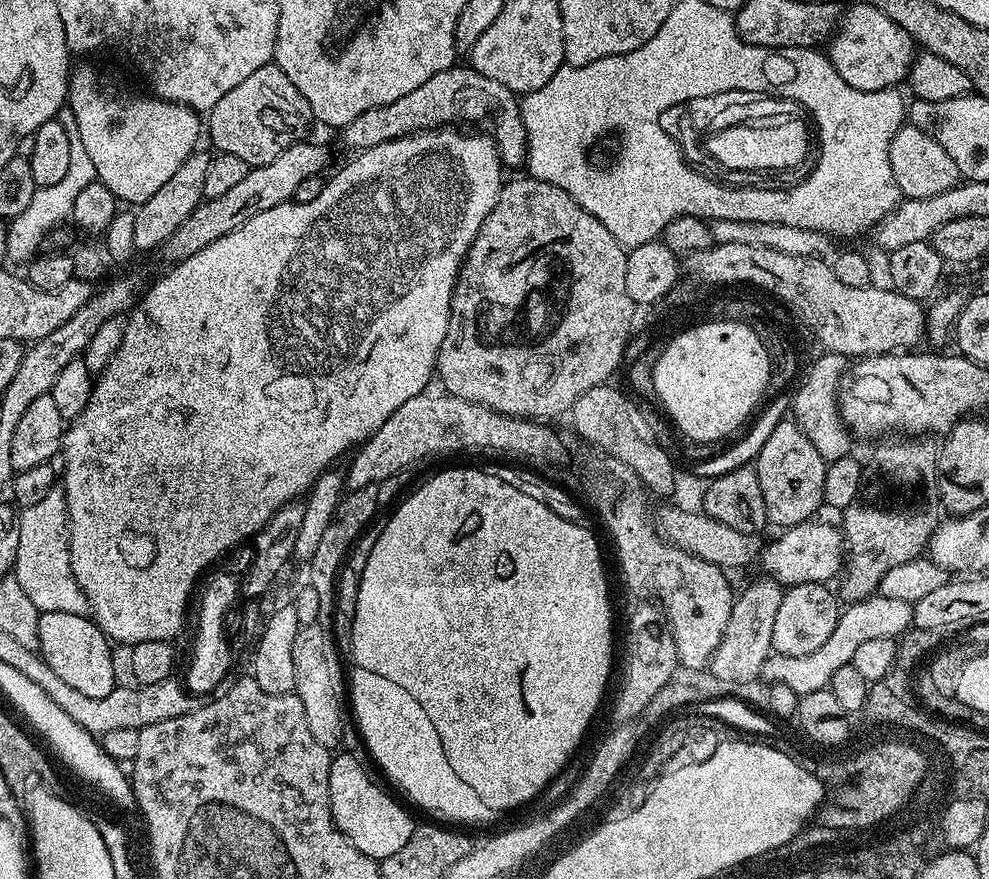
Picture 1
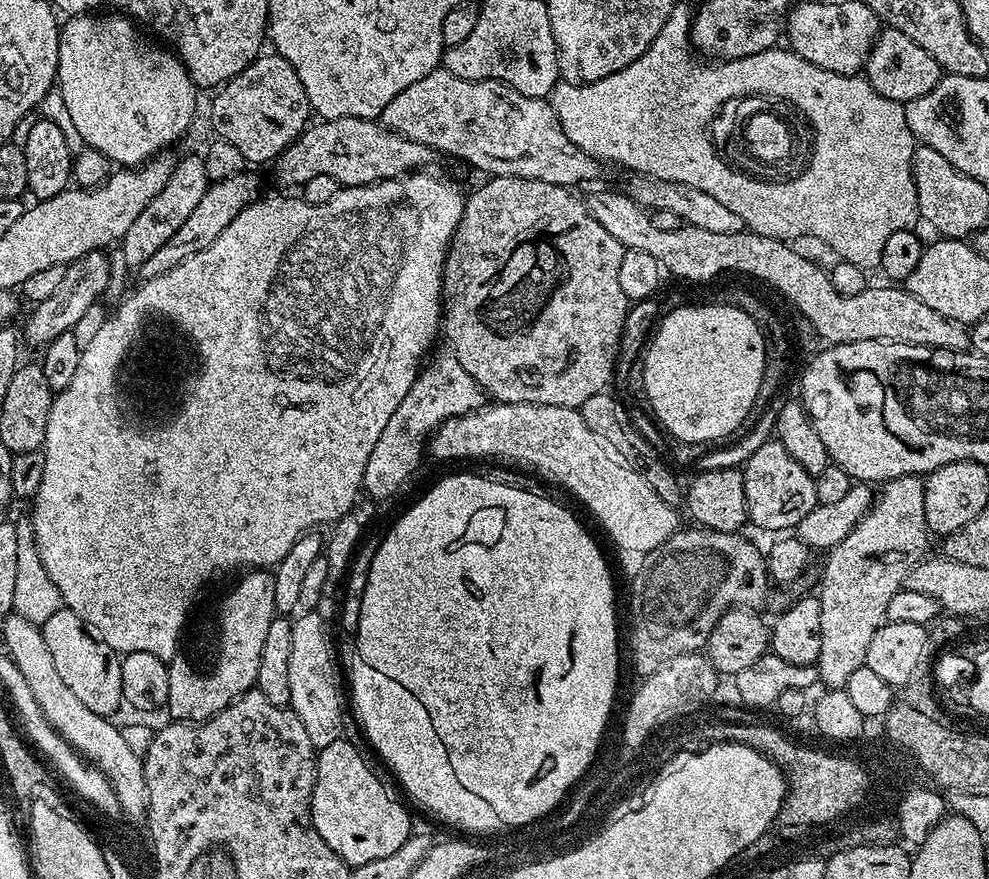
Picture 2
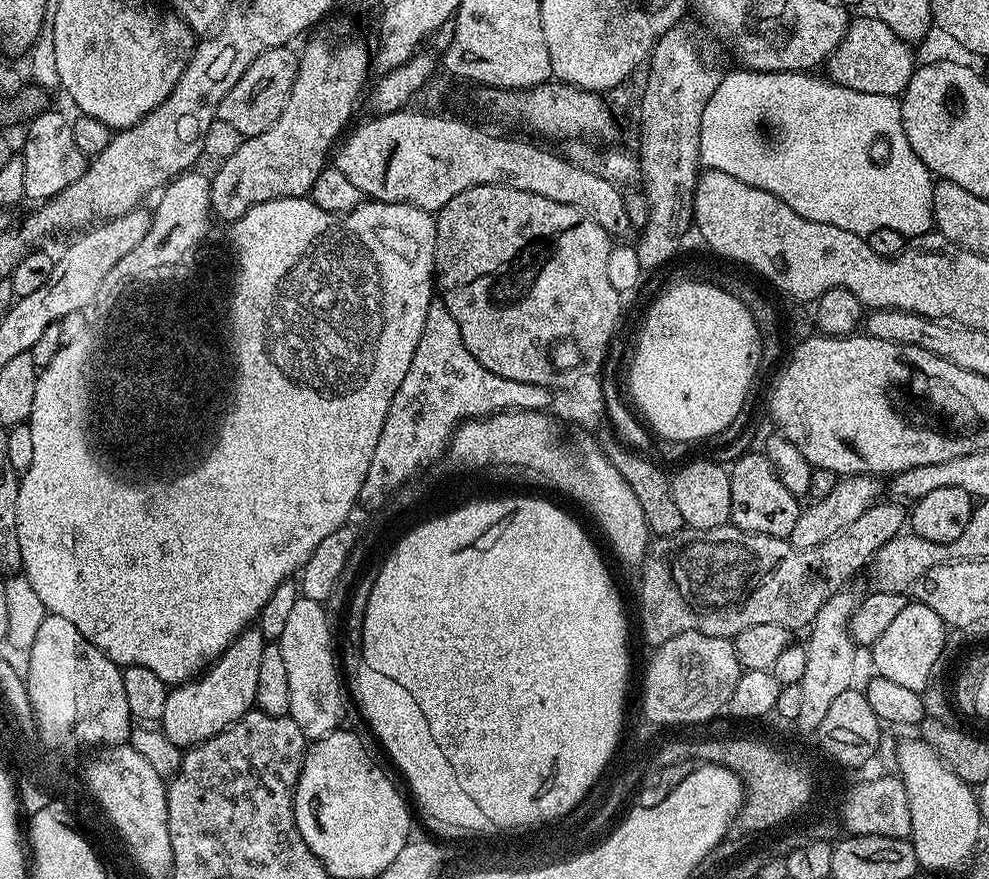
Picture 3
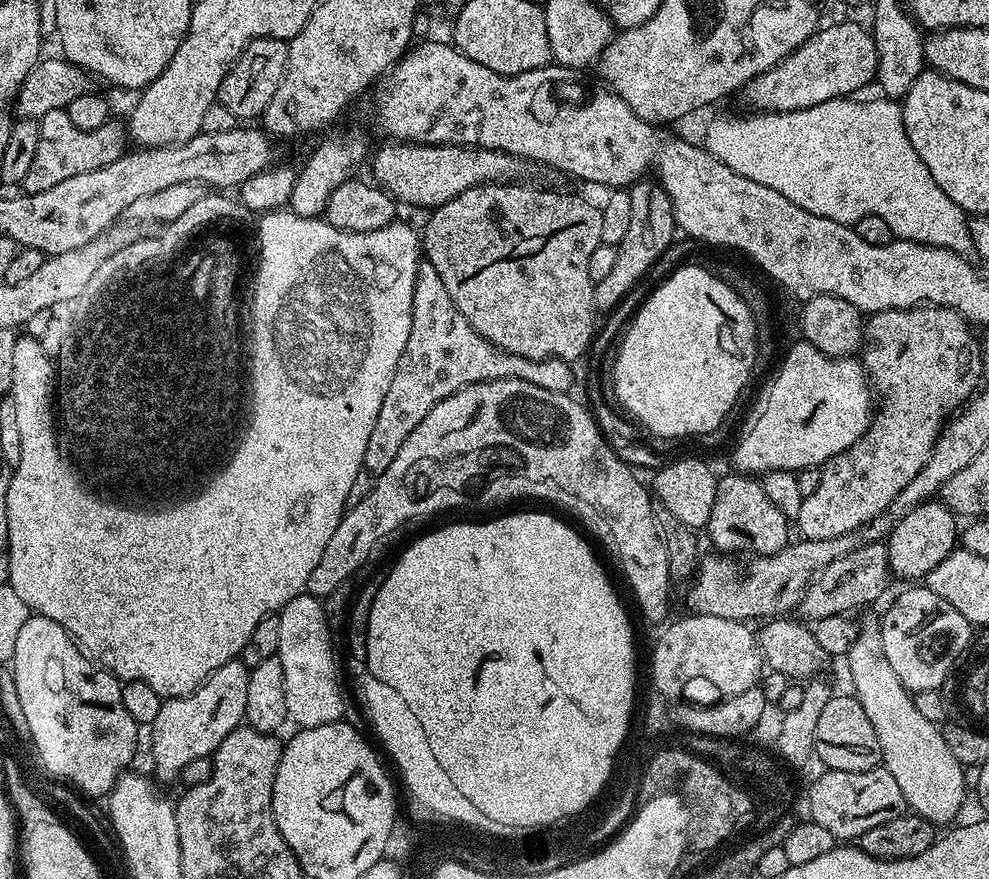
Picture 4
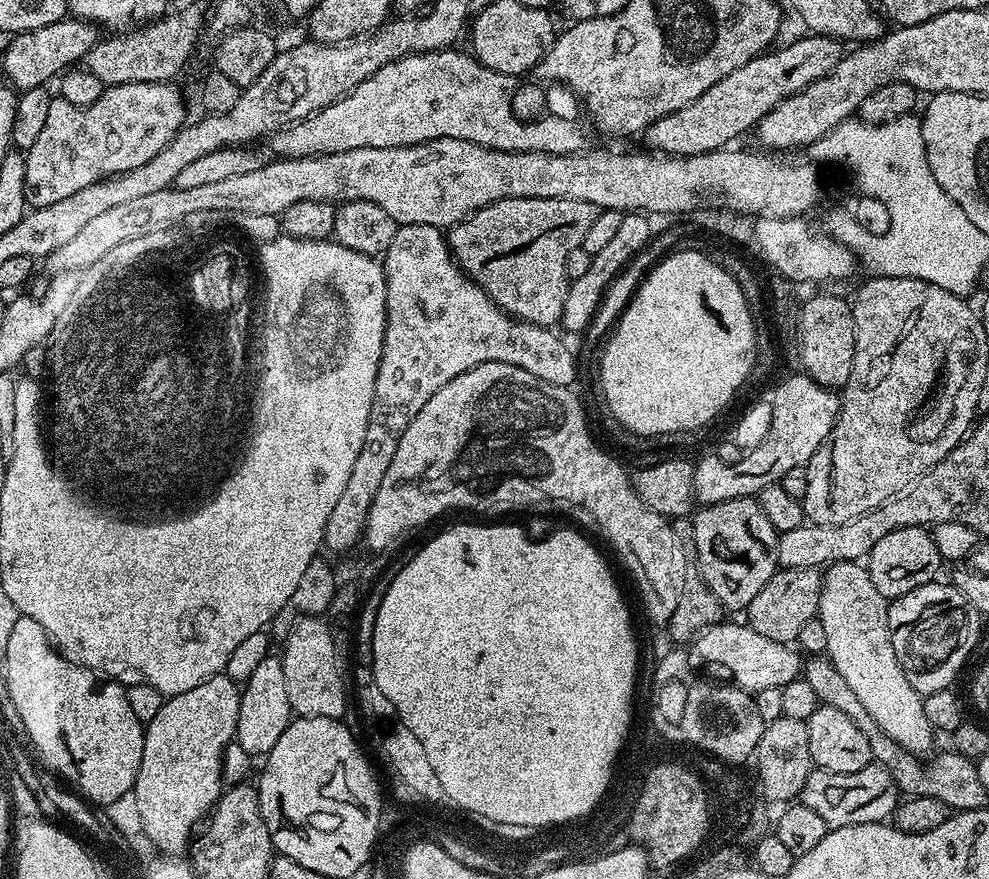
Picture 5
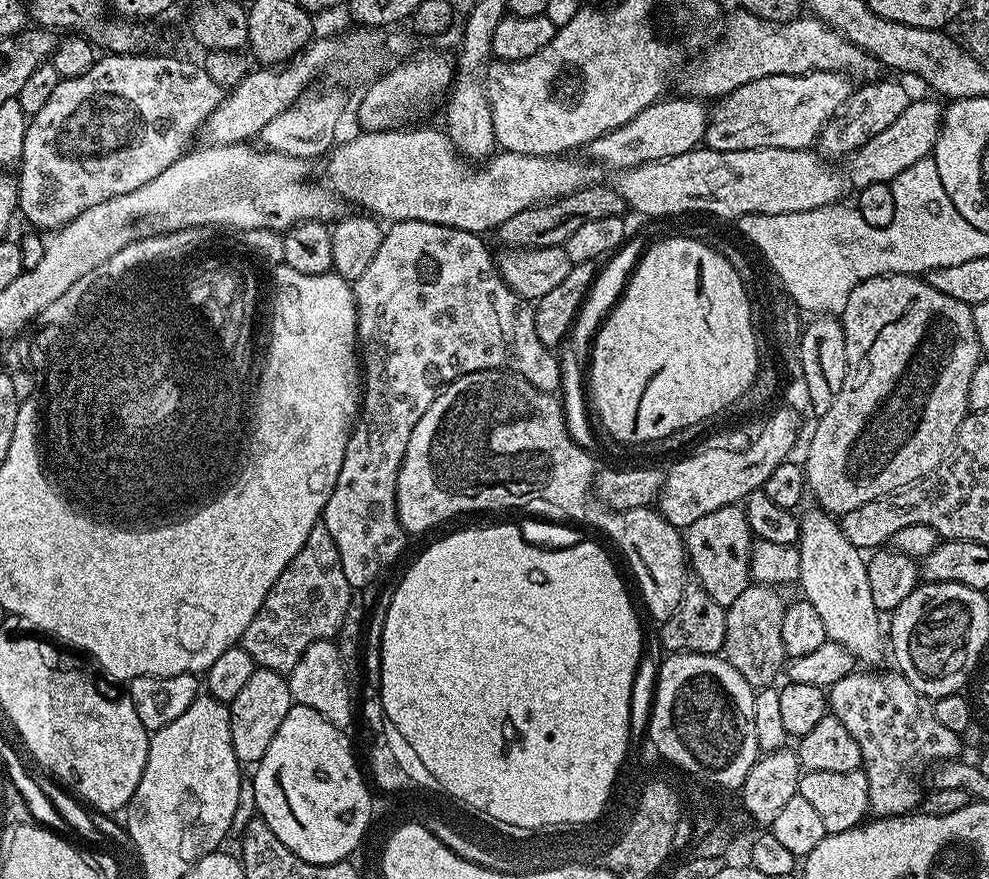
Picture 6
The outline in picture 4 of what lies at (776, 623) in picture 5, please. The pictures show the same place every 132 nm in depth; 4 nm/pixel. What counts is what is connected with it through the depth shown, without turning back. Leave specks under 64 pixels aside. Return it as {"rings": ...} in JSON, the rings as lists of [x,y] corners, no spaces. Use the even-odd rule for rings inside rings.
{"rings":[[[868,542],[857,547],[855,552],[840,556],[826,566],[808,585],[802,601],[802,609],[808,616],[821,620],[827,616],[842,616],[855,613],[855,608],[872,604],[888,588],[888,545],[884,542]]]}

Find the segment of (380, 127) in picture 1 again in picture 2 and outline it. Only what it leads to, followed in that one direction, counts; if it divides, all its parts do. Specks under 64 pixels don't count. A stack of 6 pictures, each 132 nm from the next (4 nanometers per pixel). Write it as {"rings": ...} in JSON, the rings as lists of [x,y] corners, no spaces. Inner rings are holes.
{"rings":[[[442,66],[426,74],[426,78],[418,78],[414,86],[406,86],[406,90],[398,94],[398,98],[390,98],[390,102],[386,102],[386,106],[380,111],[378,120],[399,136],[422,144],[432,149],[433,153],[445,152],[456,160],[465,160],[470,167],[488,172],[484,174],[489,177],[517,176],[572,188],[579,180],[594,179],[602,168],[601,161],[595,160],[566,138],[556,112],[547,99],[518,94],[518,90],[497,80],[458,78]]]}

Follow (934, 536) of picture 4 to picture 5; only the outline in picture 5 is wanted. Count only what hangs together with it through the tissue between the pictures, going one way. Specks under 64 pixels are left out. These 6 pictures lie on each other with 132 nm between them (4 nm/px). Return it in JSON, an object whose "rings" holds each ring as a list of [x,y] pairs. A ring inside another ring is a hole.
{"rings":[[[906,526],[898,530],[890,530],[870,550],[866,557],[866,567],[870,582],[878,589],[885,600],[891,602],[897,600],[902,594],[910,594],[918,586],[926,586],[937,579],[936,576],[942,567],[942,561],[938,554],[938,546],[934,546],[934,538],[927,527]]]}

